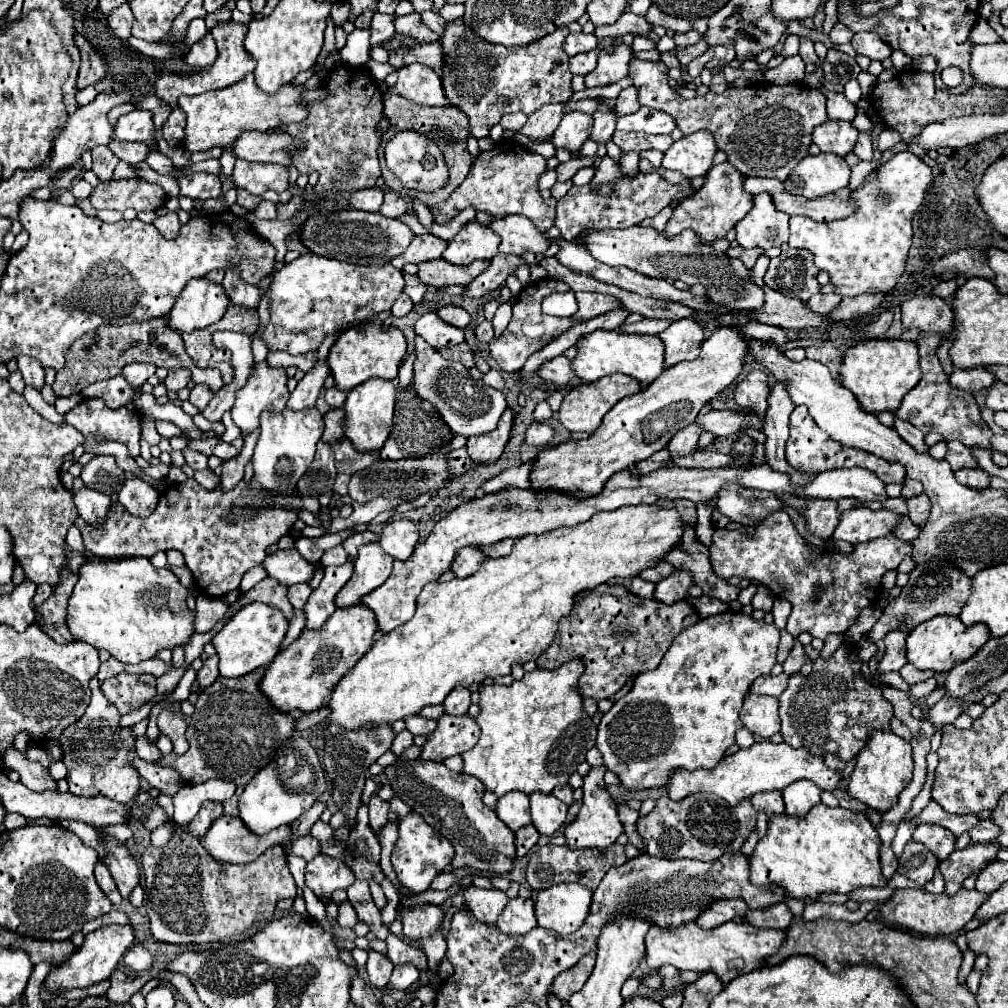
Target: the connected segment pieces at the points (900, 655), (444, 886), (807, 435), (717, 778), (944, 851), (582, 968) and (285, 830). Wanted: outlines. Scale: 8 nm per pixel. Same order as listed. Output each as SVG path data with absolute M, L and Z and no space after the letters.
M892 630L886 634L884 644L886 644L886 654L882 658L882 662L878 664L880 674L892 672L892 670L900 670L908 660L906 660L906 636L910 634L910 630Z
M438 874L430 884L432 890L448 890L454 884L454 874Z
M796 406L794 412L790 414L790 436L786 442L786 460L792 468L796 468L800 472L826 472L826 470L836 470L836 468L860 466L860 468L874 472L886 484L892 484L892 482L900 484L906 478L906 470L902 464L886 462L874 454L866 454L864 450L854 450L854 448L842 446L842 444L834 442L828 434L822 434L822 430L818 430L818 426L814 426L814 422L810 422L810 414L806 414L806 406Z
M762 740L746 750L738 750L736 754L722 758L714 770L676 770L668 782L668 798L680 800L694 792L712 792L724 798L730 806L738 806L738 802L744 798L752 798L754 794L766 790L784 790L788 784L796 780L810 780L820 790L832 792L840 784L842 776L838 770L828 768L822 756L814 756L806 748L790 748L786 742L772 744L770 740Z
M920 824L914 832L914 840L924 844L928 850L932 850L940 860L946 860L954 852L956 836L950 834L950 830L946 830L942 826Z
M590 952L590 954L582 956L582 962L572 966L570 970L558 974L558 978L552 984L552 994L558 996L560 1000L566 1000L566 998L570 998L570 994L578 992L590 978L590 970L594 970L594 958L596 958L596 952Z
M222 816L218 818L202 838L204 848L214 860L220 862L234 862L234 864L246 864L256 860L266 848L280 844L286 846L292 840L290 826L280 826L278 830L272 830L266 834L266 838L254 838L246 826L242 826L242 820L238 816Z

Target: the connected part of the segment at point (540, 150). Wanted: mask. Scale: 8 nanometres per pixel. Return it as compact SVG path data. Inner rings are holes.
M524 140L524 144L526 144L532 152L536 152L536 154L540 154L540 156L544 156L544 158L556 156L556 150L554 150L552 144L546 144L546 142L542 142L542 144L532 144L530 140Z

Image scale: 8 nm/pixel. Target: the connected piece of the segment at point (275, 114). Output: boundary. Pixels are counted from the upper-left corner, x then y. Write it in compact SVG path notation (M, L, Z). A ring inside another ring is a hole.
M246 74L240 82L206 92L202 96L182 96L180 108L188 114L188 124L186 124L186 140L184 148L188 152L198 152L198 150L210 150L212 146L230 146L234 144L234 138L246 130L260 130L260 132L270 132L280 124L290 124L290 122L302 122L308 114L306 102L302 100L304 86L282 86L278 94L266 94L258 90L254 82L254 74Z

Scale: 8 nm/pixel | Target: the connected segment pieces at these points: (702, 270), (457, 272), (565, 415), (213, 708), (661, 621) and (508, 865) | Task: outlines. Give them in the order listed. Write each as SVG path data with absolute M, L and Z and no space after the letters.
M630 226L622 230L586 230L576 238L578 244L586 246L598 262L608 266L624 266L650 278L684 280L688 286L704 284L706 296L714 304L724 304L732 310L752 310L762 306L762 288L754 286L748 278L748 270L740 260L732 260L726 254L716 254L712 246L700 244L692 230L668 240L654 228Z
M442 258L434 262L424 262L418 264L418 276L422 282L428 286L440 288L448 284L458 284L458 286L468 286L476 276L480 276L490 262L472 262L470 266L454 266Z
M612 374L612 376L604 376L604 378L600 378L596 382L590 382L590 384L582 384L578 388L570 390L564 396L560 412L558 412L560 414L560 422L568 430L584 430L584 432L592 434L600 426L604 414L612 406L616 406L616 402L620 402L624 396L632 396L632 394L636 394L640 390L642 390L640 382L634 380L634 378L630 378L630 376L626 376L626 374Z
M258 668L242 678L218 676L212 686L200 692L196 712L186 730L190 750L182 756L166 754L158 764L172 766L186 784L200 784L210 778L222 778L236 786L246 786L256 772L274 760L278 746L292 736L294 718L278 712L260 692L258 684L266 668Z
M602 584L594 590L580 592L576 596L576 604L570 618L560 622L560 632L556 634L552 646L536 660L538 668L554 670L568 662L570 658L584 658L584 674L578 682L580 694L584 698L604 700L614 696L630 676L636 676L646 670L654 670L672 640L688 626L700 620L694 604L688 600L662 604L652 600L634 598L622 586Z
M396 762L386 768L386 780L394 790L394 796L402 798L412 810L416 810L432 828L444 834L456 848L452 860L454 868L470 866L476 872L488 876L504 876L512 872L516 860L514 832L490 810L484 802L484 786L478 778L448 770L440 762Z

